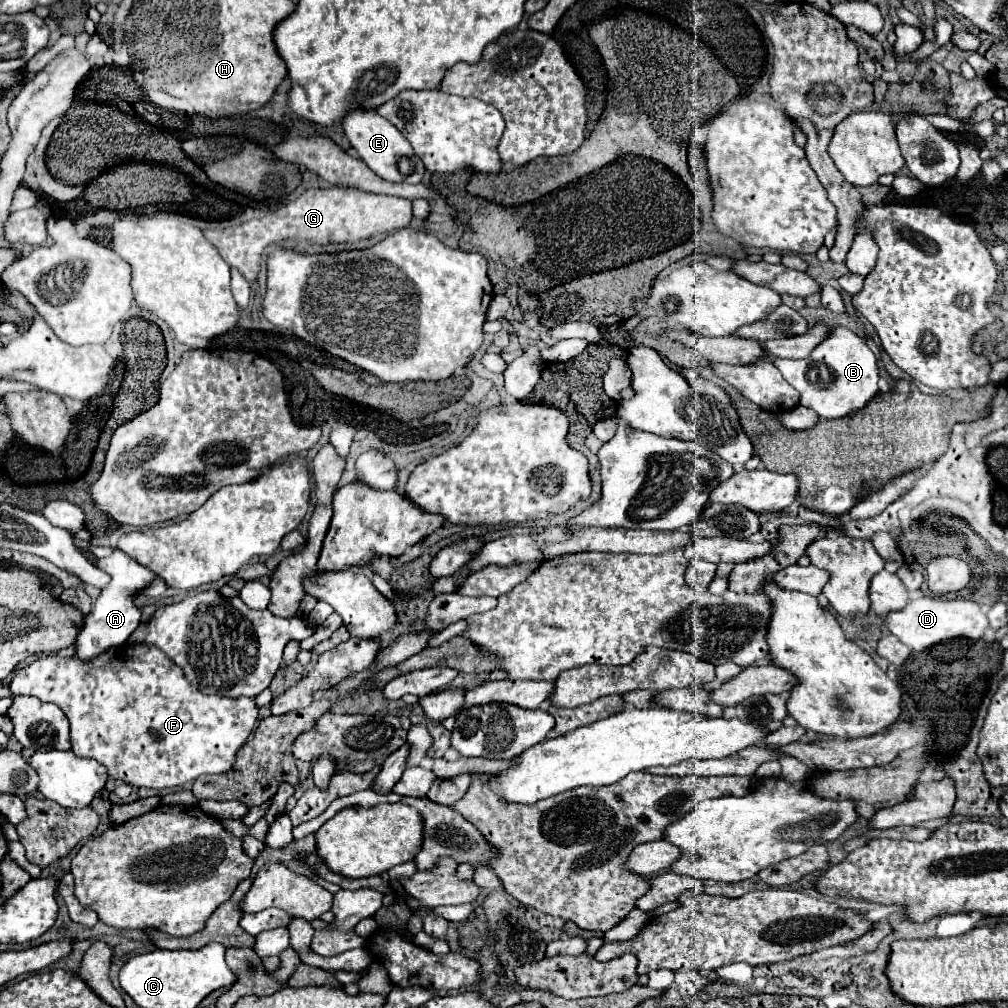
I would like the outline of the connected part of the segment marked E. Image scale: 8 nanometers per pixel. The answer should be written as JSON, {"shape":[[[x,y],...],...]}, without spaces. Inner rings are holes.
{"shape":[[[350,111],[350,115],[346,115],[346,119],[342,119],[342,127],[344,127],[344,135],[350,141],[350,145],[358,151],[362,161],[378,177],[382,177],[386,181],[394,181],[394,183],[420,183],[422,181],[422,177],[424,177],[422,161],[416,157],[408,139],[404,135],[400,135],[400,131],[388,119],[382,119],[378,115],[378,111]],[[402,157],[410,157],[414,161],[414,173],[412,175],[402,175],[398,171],[398,161]]]}

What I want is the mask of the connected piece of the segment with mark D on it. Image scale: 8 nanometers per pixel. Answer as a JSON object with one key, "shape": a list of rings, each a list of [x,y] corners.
{"shape":[[[920,597],[916,601],[910,601],[902,611],[892,611],[890,615],[886,615],[882,627],[888,629],[888,633],[898,637],[916,653],[928,649],[930,645],[956,639],[956,637],[966,637],[972,642],[982,639],[990,643],[995,641],[995,630],[989,624],[987,611],[970,599]]]}

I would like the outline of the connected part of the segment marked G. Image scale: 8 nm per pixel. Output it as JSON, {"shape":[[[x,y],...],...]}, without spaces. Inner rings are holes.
{"shape":[[[328,187],[328,189],[308,189],[304,191],[296,201],[290,201],[288,205],[280,207],[278,211],[262,217],[262,219],[252,219],[244,225],[238,227],[230,227],[230,229],[222,229],[222,231],[206,231],[206,237],[214,243],[214,247],[220,251],[220,255],[224,257],[224,261],[228,265],[234,265],[242,271],[242,275],[252,281],[256,279],[258,273],[258,263],[260,263],[260,255],[264,251],[266,245],[270,243],[280,243],[280,241],[294,241],[294,248],[300,253],[312,255],[322,253],[339,253],[345,251],[346,242],[358,241],[358,239],[366,239],[372,235],[382,235],[382,233],[390,233],[390,231],[398,231],[408,227],[412,221],[412,203],[408,199],[402,197],[394,197],[394,195],[376,195],[376,193],[366,193],[366,191],[358,191],[354,187]],[[303,239],[310,239],[309,244],[303,244]]]}

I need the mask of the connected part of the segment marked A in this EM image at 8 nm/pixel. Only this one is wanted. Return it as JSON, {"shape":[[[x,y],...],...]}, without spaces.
{"shape":[[[116,549],[112,555],[102,557],[96,561],[96,565],[106,571],[112,581],[102,589],[100,597],[96,599],[92,611],[86,615],[84,627],[76,639],[76,655],[80,659],[92,659],[100,653],[104,653],[110,647],[120,647],[128,641],[128,637],[136,631],[136,627],[142,623],[142,609],[136,605],[136,595],[146,589],[156,575],[150,573],[146,567],[142,567],[138,561]]]}

